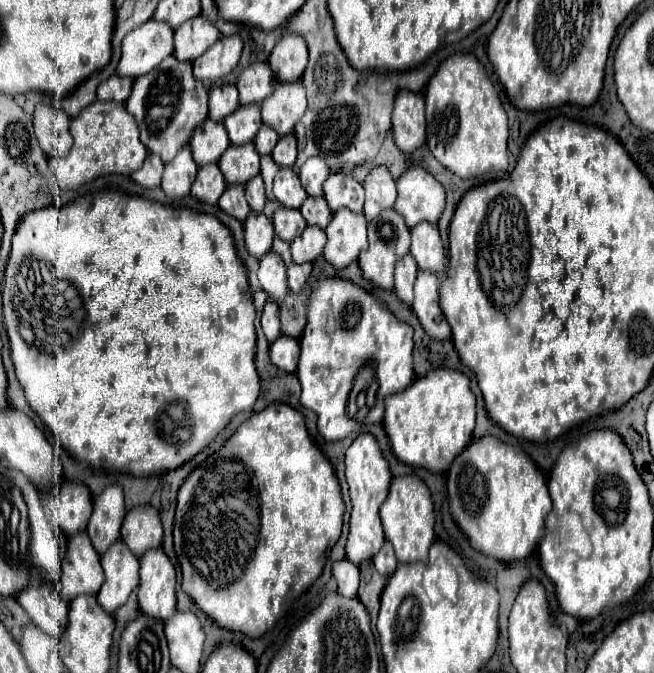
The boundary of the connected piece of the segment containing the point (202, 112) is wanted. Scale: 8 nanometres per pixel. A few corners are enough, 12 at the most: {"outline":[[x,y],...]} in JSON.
{"outline":[[169,56],[125,106],[169,162],[205,122],[209,92]]}

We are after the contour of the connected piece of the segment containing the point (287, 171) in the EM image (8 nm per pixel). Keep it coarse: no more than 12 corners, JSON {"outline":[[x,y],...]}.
{"outline":[[281,168],[273,186],[285,208],[299,208],[307,198],[299,174]]}

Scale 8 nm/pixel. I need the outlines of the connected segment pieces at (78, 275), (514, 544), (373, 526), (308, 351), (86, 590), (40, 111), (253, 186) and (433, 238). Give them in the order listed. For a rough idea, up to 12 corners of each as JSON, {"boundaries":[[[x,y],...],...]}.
{"boundaries":[[[23,216],[3,318],[73,458],[175,470],[259,396],[231,232]],[[475,440],[447,472],[471,548],[537,548],[547,479],[521,448]],[[373,434],[347,448],[347,560],[385,542],[379,508],[391,472]],[[347,280],[309,296],[301,404],[329,442],[415,378],[413,328]],[[86,532],[68,541],[59,598],[101,590],[101,560]],[[39,104],[35,136],[47,156],[63,158],[73,146],[69,116]],[[261,176],[245,184],[245,198],[253,212],[263,212],[267,198]],[[437,226],[411,230],[419,270],[445,274],[447,254]]]}

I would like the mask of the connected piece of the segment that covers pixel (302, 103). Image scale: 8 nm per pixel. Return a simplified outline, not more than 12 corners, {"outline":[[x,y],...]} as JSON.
{"outline":[[279,82],[261,102],[263,124],[293,132],[307,100],[303,84]]}

